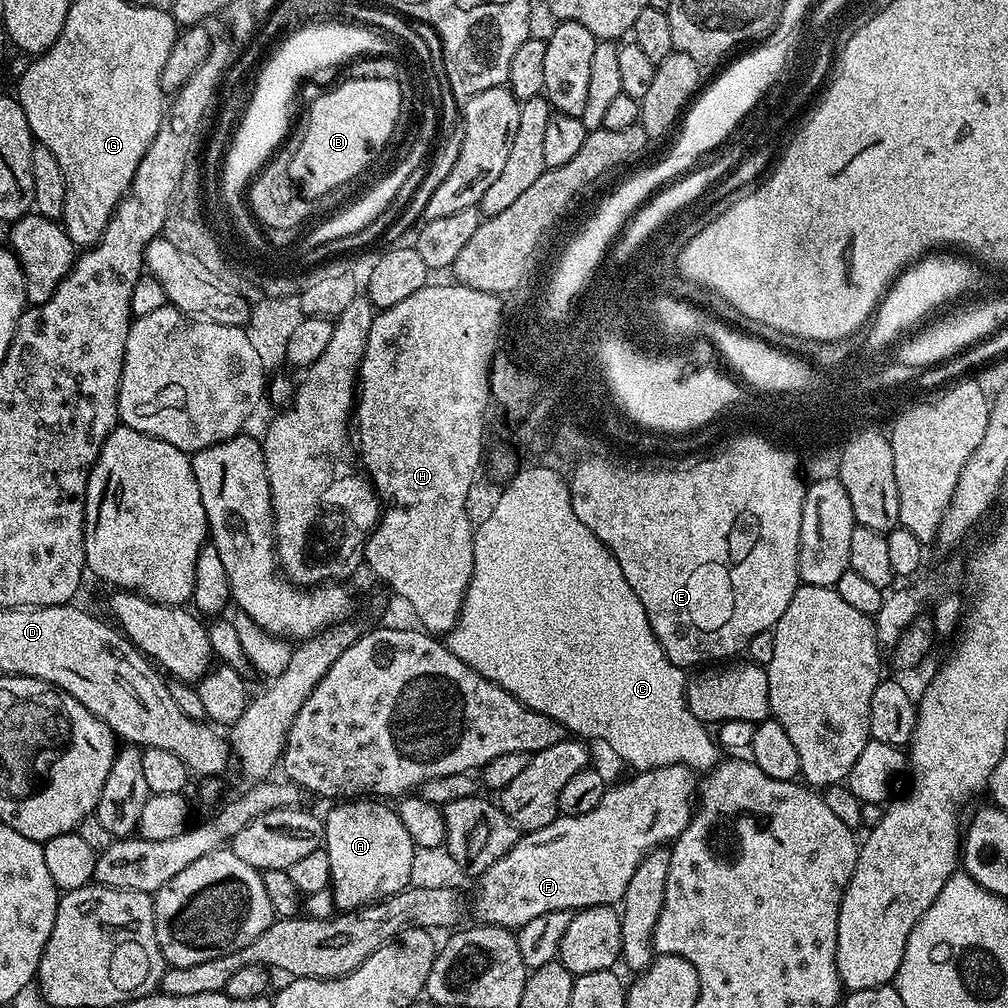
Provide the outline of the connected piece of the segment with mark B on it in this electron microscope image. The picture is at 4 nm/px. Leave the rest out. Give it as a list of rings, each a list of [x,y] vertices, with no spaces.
[[[381,74],[345,79],[345,84],[338,85],[333,92],[322,93],[306,108],[306,114],[312,117],[312,124],[303,125],[302,132],[308,138],[300,138],[298,146],[295,145],[291,167],[293,181],[299,185],[305,197],[324,196],[334,191],[339,184],[350,183],[355,176],[362,175],[371,166],[372,159],[387,146],[400,120],[400,88],[394,81],[387,80],[386,76]]]

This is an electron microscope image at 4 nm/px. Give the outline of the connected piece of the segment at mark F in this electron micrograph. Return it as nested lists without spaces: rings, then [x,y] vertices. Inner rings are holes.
[[[675,764],[674,766],[662,766],[655,768],[649,772],[636,772],[633,780],[628,780],[625,784],[620,784],[617,788],[609,787],[604,793],[602,802],[598,802],[598,806],[594,806],[594,810],[590,810],[590,814],[578,814],[577,816],[561,816],[557,815],[554,822],[550,822],[546,826],[542,826],[533,832],[526,832],[521,835],[520,839],[509,852],[502,858],[498,858],[498,862],[494,862],[494,866],[490,866],[490,870],[486,870],[480,877],[476,888],[476,897],[473,898],[472,904],[470,900],[470,908],[476,911],[477,921],[484,924],[494,924],[497,928],[506,928],[509,930],[518,930],[526,922],[530,922],[530,918],[538,918],[542,914],[550,914],[551,912],[572,912],[581,908],[593,908],[599,904],[607,904],[616,906],[621,903],[626,894],[626,886],[630,886],[630,878],[634,874],[644,858],[655,848],[671,845],[673,840],[677,840],[682,834],[682,830],[686,830],[686,826],[692,820],[694,811],[694,801],[698,796],[698,776],[693,769],[687,764]]]

